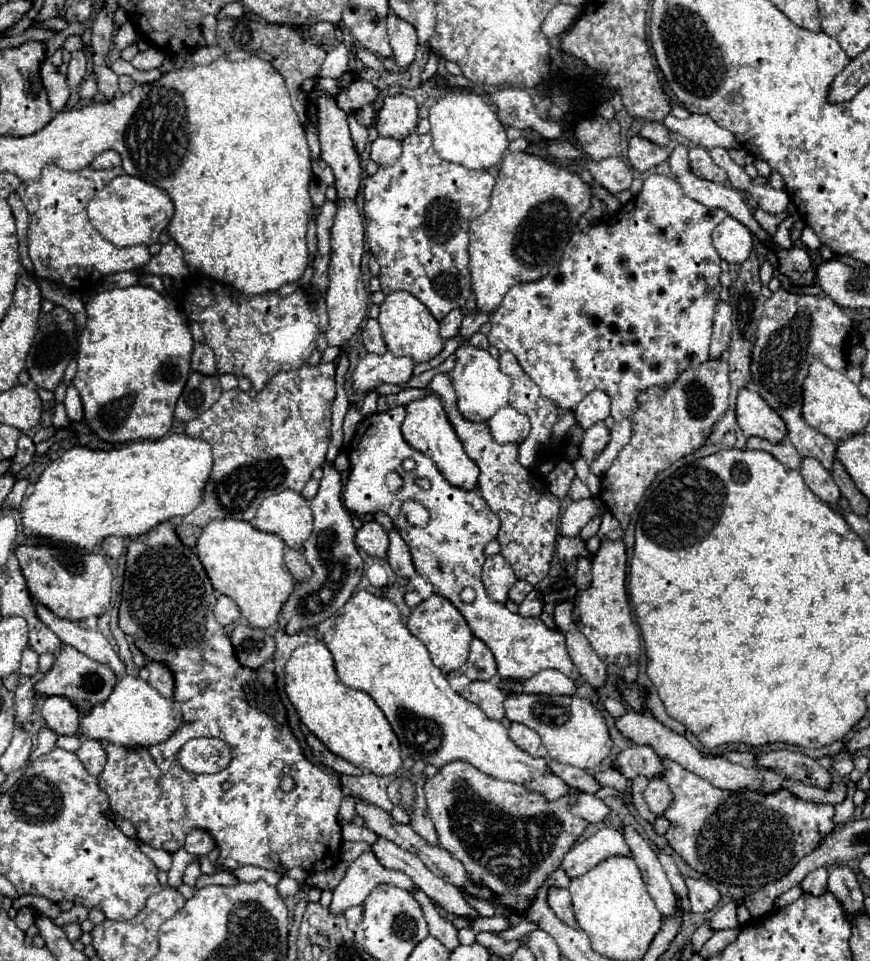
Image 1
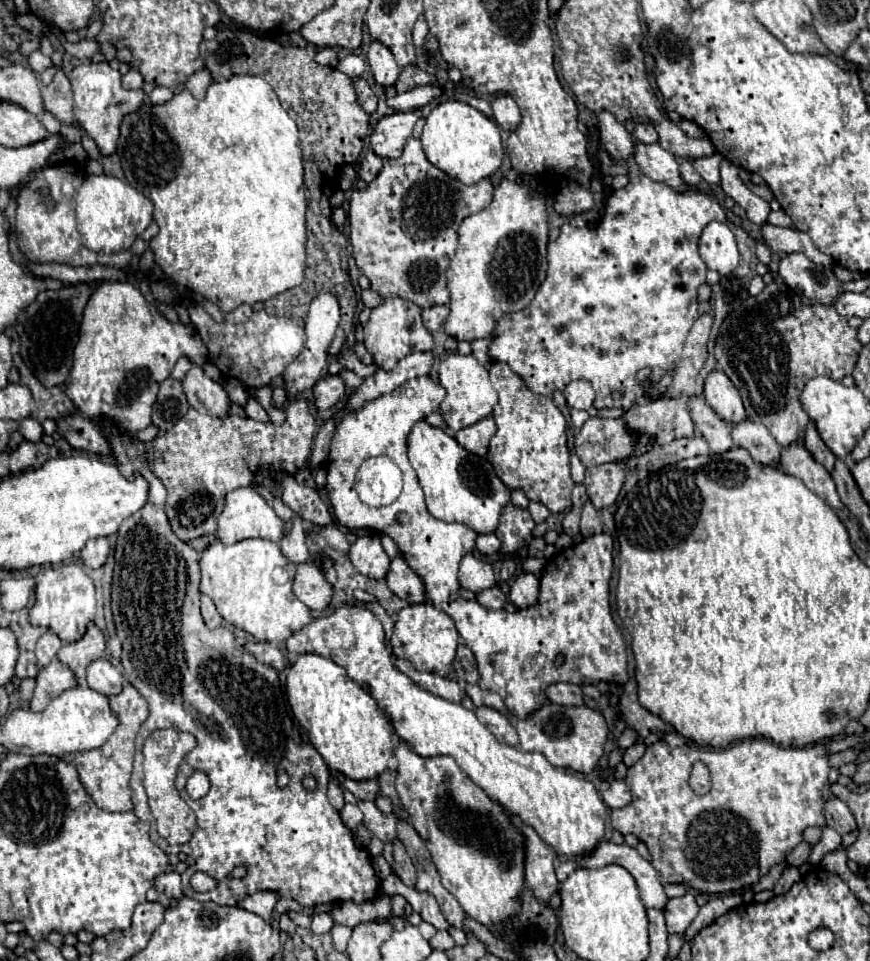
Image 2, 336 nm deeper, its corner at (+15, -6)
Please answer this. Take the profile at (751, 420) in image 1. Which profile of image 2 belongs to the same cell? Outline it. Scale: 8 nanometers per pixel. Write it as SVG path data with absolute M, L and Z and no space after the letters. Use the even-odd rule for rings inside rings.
M711 371L705 381L707 381L707 393L703 389L705 401L715 409L715 413L723 421L737 423L737 419L747 417L739 391L723 371Z

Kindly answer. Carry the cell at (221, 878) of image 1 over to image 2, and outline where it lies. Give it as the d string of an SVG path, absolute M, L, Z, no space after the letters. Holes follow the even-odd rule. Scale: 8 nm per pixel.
M257 891L253 895L247 895L239 907L241 909L247 909L259 917L263 917L265 921L271 919L271 913L273 913L273 907L277 903L277 895L273 891Z

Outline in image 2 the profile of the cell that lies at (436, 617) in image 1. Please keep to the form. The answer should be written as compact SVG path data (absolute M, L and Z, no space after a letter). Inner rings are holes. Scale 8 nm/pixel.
M419 603L419 605L405 607L397 615L395 633L389 643L391 643L393 655L407 659L415 669L447 677L455 659L457 641L459 641L459 633L455 629L453 619L441 609L433 607L431 603Z

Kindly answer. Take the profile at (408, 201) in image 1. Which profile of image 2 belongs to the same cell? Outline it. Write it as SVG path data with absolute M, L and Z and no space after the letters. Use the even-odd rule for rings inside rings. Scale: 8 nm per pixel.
M411 137L403 149L403 155L393 161L385 161L377 179L373 179L365 191L355 191L349 207L351 245L357 267L371 281L371 289L381 297L401 297L417 303L421 309L449 303L449 291L445 285L445 271L457 249L457 229L461 221L473 213L485 209L493 199L493 185L489 179L479 181L473 187L463 187L447 179L443 171L431 165L423 153L421 141Z

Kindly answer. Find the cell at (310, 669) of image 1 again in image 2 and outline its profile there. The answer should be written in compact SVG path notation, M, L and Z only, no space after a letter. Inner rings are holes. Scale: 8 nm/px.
M305 653L291 665L285 689L293 715L329 769L355 781L377 779L387 769L395 749L391 719L369 691L349 679L343 667L327 657Z

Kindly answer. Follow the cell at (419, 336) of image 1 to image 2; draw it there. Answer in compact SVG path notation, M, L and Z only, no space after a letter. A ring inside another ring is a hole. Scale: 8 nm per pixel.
M387 299L383 305L371 311L371 319L363 329L365 333L365 347L373 355L373 361L381 369L393 369L405 355L415 351L431 351L433 337L425 329L421 321L421 309L405 299Z

